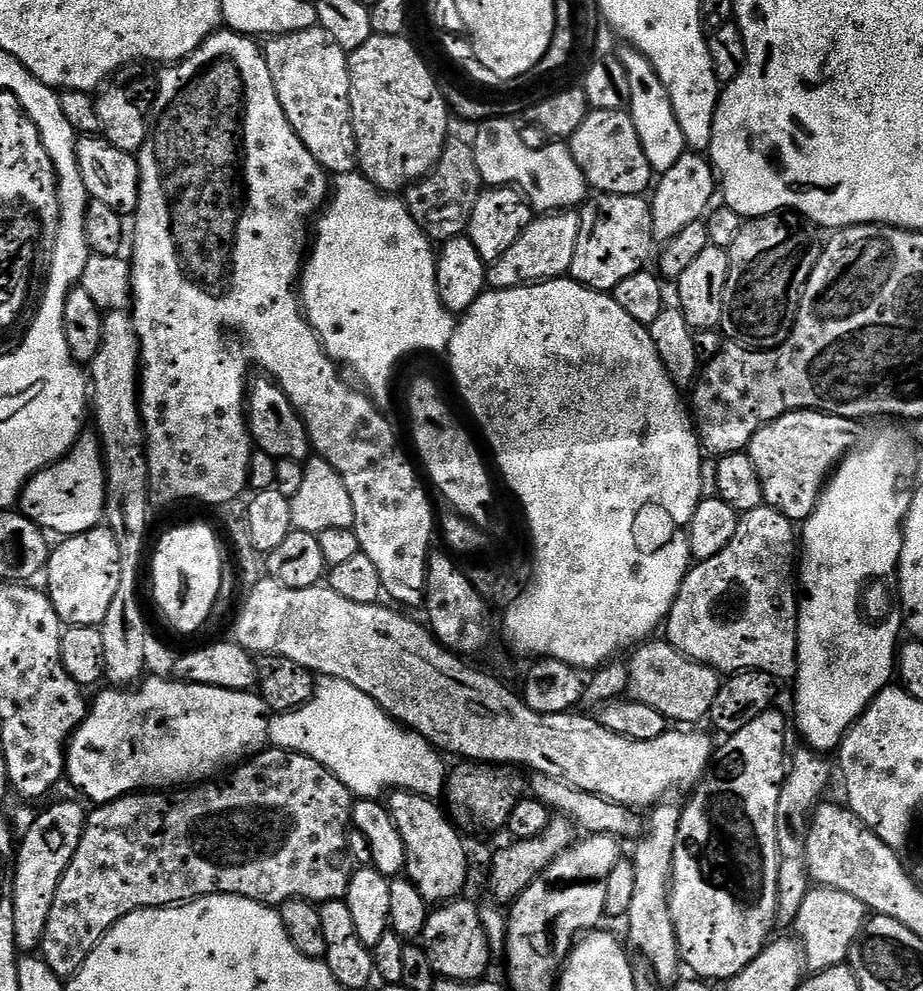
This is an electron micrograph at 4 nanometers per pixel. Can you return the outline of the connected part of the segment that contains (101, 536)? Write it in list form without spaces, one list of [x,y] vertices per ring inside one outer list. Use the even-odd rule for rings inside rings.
[[[108,526],[91,528],[77,536],[69,536],[59,541],[60,545],[51,549],[46,577],[46,591],[60,623],[65,626],[100,626],[118,591],[119,578],[122,576],[122,557],[119,554],[115,534]]]

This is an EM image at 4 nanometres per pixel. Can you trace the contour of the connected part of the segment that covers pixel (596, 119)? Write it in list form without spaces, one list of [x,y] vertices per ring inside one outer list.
[[[623,108],[589,111],[586,122],[574,130],[567,145],[593,193],[644,196],[653,187],[654,173],[646,159],[646,150],[642,150],[642,142],[638,142],[631,112]]]

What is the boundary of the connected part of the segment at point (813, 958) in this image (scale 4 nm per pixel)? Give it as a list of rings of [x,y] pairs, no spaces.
[[[809,887],[806,898],[802,898],[802,910],[798,910],[798,918],[794,925],[798,943],[804,950],[807,971],[815,974],[845,963],[848,951],[864,928],[865,919],[866,909],[862,902],[858,902],[858,898],[842,890]]]

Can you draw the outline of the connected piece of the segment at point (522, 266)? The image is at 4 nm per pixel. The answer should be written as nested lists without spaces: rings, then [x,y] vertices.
[[[565,210],[537,215],[522,230],[522,238],[498,258],[498,262],[487,265],[486,284],[493,288],[521,288],[524,284],[540,284],[543,280],[559,280],[567,277],[574,262],[574,246],[578,246],[580,214],[576,210]]]

